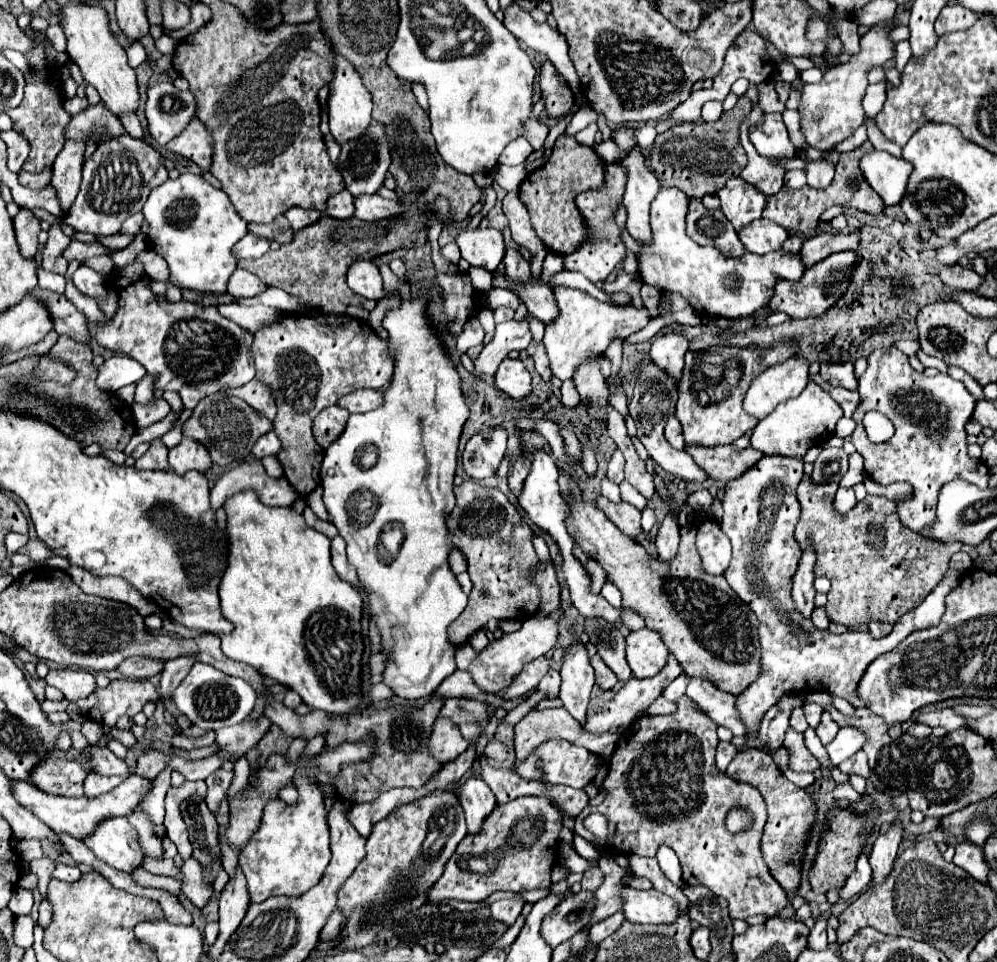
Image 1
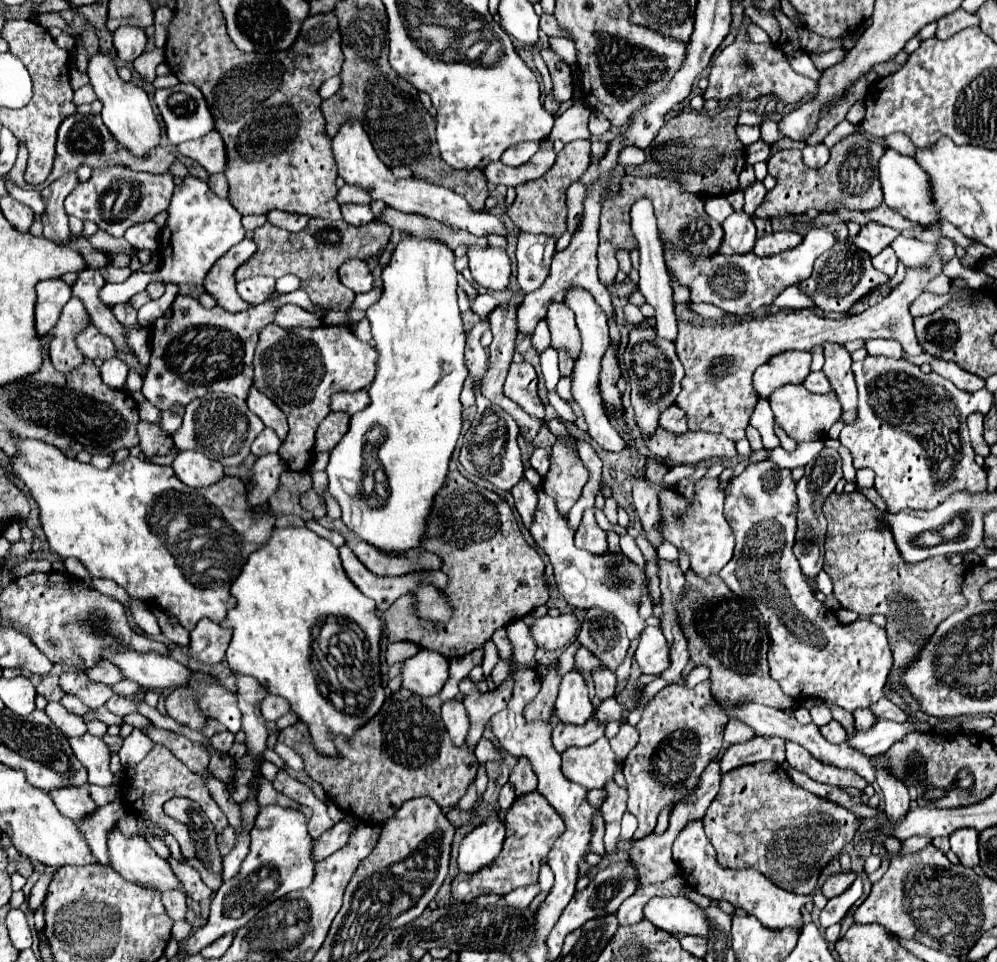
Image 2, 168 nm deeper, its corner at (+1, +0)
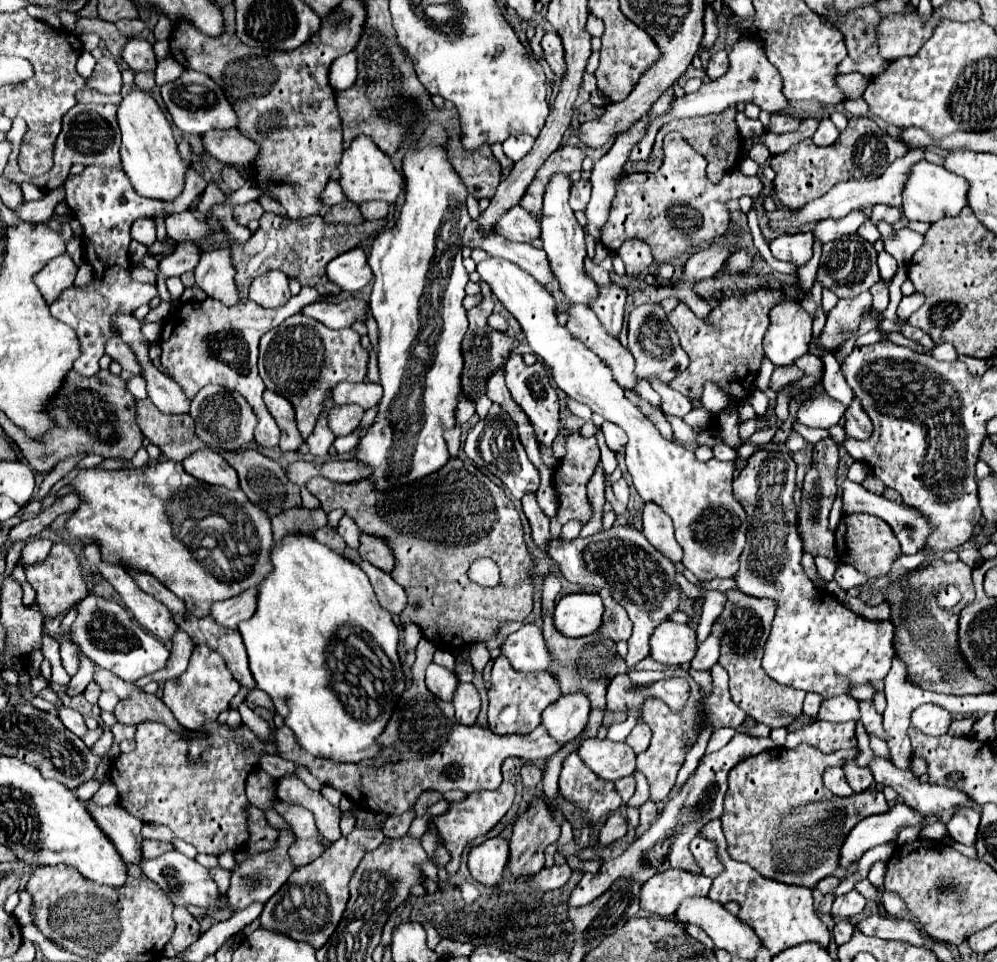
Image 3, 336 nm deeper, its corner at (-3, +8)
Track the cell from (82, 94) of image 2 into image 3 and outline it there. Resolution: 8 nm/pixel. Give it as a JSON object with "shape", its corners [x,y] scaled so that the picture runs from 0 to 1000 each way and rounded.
{"shape":[[[104,58],[90,81],[86,81],[86,89],[102,96],[102,98],[118,98],[122,94],[122,79],[116,62],[112,58]]]}

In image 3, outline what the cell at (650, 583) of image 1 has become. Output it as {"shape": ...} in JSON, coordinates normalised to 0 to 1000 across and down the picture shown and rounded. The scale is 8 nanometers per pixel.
{"shape":[[[730,613],[726,617],[728,617],[728,628],[726,628],[724,638],[718,644],[726,653],[726,659],[722,665],[722,690],[732,701],[734,730],[758,751],[768,753],[772,757],[780,757],[784,755],[786,742],[800,744],[800,740],[804,740],[804,730],[808,721],[804,717],[780,711],[764,694],[766,672],[772,661],[772,651],[774,651],[778,628],[768,622],[750,620],[742,613]]]}

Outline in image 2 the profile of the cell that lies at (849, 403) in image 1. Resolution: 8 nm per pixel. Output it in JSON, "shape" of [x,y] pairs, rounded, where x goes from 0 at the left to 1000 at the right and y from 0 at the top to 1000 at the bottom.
{"shape":[[[822,385],[822,387],[812,387],[812,391],[808,391],[806,395],[806,401],[812,405],[812,407],[820,407],[820,410],[830,410],[835,407],[832,403],[832,397],[828,393],[828,389]]]}

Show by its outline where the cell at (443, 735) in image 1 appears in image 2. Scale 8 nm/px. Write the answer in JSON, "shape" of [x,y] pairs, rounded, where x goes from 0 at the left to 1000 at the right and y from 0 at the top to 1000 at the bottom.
{"shape":[[[455,726],[455,728],[447,730],[443,734],[443,748],[447,753],[447,759],[453,767],[453,771],[457,775],[463,775],[469,765],[469,759],[471,759],[471,746],[467,744],[467,736],[465,736],[463,728]]]}

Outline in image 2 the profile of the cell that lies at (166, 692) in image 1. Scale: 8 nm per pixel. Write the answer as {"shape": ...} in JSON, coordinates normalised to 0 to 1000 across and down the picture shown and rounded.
{"shape":[[[203,642],[191,657],[189,680],[205,690],[219,690],[225,686],[231,667],[231,653],[223,653],[209,642]]]}

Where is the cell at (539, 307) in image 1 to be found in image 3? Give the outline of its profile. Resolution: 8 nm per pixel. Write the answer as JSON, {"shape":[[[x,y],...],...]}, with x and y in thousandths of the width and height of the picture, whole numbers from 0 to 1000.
{"shape":[[[574,316],[570,318],[568,326],[570,345],[612,380],[616,395],[620,395],[624,403],[634,403],[638,399],[638,391],[636,372],[632,370],[632,366],[624,362],[624,358],[618,351],[610,349],[610,345],[604,341],[604,337],[592,320]]]}

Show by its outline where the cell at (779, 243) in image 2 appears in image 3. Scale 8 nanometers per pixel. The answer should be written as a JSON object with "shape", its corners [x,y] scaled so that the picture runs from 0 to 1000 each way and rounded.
{"shape":[[[814,241],[782,243],[772,252],[772,260],[776,268],[804,277],[814,268],[814,254],[816,254]]]}

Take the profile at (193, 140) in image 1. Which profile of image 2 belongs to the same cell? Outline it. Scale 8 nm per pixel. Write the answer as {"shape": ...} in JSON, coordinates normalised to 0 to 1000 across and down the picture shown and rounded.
{"shape":[[[213,135],[211,139],[207,139],[205,143],[199,146],[191,146],[179,152],[179,158],[183,162],[189,162],[193,166],[197,166],[201,173],[207,175],[209,181],[217,181],[217,179],[225,179],[227,177],[227,152],[223,141]]]}

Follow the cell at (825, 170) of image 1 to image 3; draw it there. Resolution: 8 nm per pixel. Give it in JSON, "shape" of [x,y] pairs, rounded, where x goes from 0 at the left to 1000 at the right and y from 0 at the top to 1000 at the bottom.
{"shape":[[[826,123],[814,146],[816,146],[818,152],[832,152],[832,150],[837,150],[839,143],[841,143],[839,131],[832,127],[832,123]]]}

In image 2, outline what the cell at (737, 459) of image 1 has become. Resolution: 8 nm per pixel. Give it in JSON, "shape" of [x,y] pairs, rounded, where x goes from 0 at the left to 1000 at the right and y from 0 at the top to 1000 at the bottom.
{"shape":[[[664,443],[658,445],[656,453],[648,453],[642,447],[642,453],[652,468],[652,472],[672,478],[674,482],[700,482],[710,476],[736,476],[740,474],[736,459],[724,451],[710,451],[710,449],[696,449],[690,447],[682,453],[668,449]]]}

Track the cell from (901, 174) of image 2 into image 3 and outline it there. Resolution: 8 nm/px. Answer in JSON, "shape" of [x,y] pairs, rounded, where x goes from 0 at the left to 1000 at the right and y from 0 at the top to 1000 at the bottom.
{"shape":[[[923,166],[915,170],[911,185],[905,193],[905,214],[907,225],[911,229],[919,231],[931,231],[937,233],[939,229],[945,229],[949,225],[961,225],[961,220],[969,214],[969,187],[965,183],[959,183],[957,179],[951,179],[949,175],[935,170],[931,166]]]}

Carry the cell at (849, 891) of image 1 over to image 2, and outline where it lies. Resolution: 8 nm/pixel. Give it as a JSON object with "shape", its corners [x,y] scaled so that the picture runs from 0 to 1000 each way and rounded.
{"shape":[[[859,913],[859,917],[845,929],[845,931],[839,931],[835,936],[830,936],[828,944],[824,946],[822,950],[822,960],[826,965],[835,963],[835,960],[841,960],[845,958],[845,954],[849,952],[849,948],[855,944],[855,940],[865,931],[865,915]]]}

